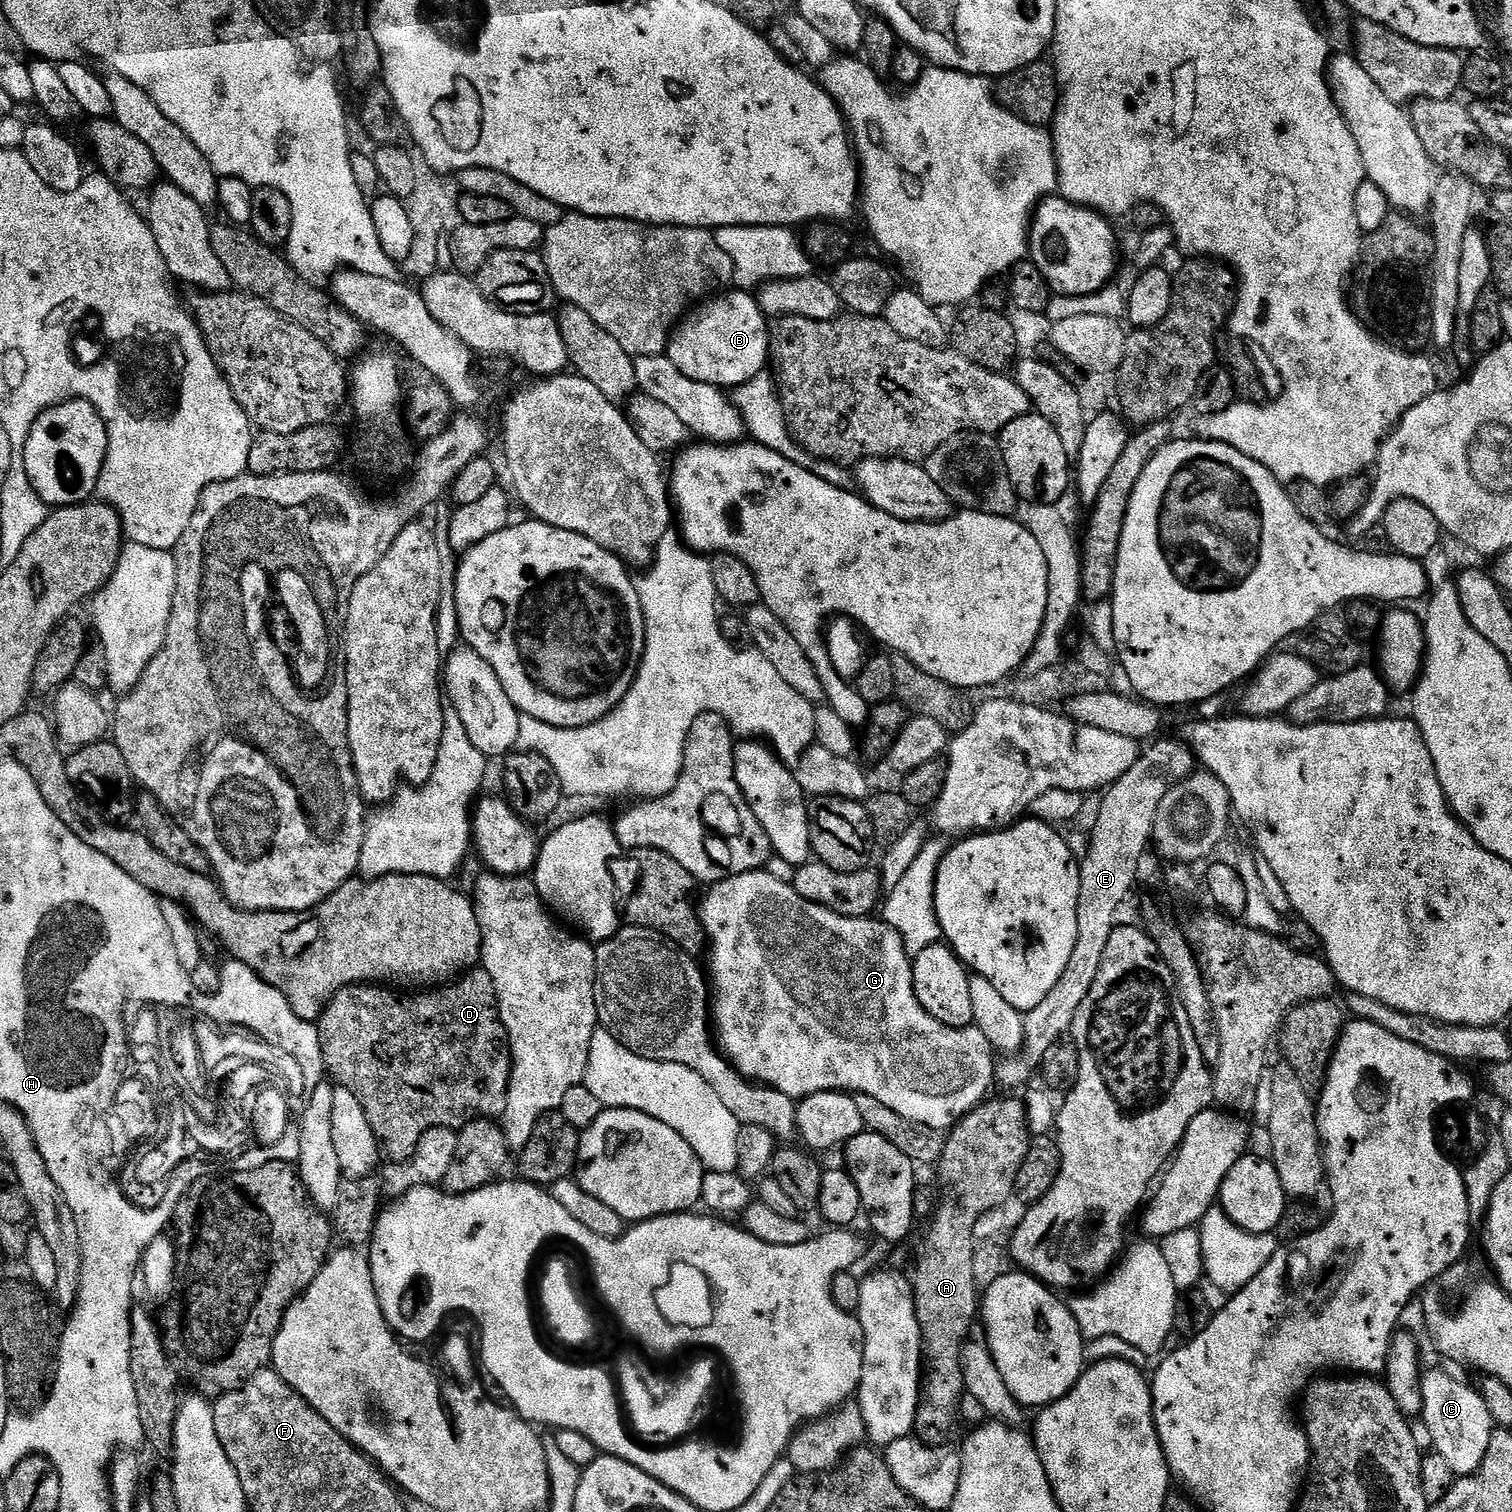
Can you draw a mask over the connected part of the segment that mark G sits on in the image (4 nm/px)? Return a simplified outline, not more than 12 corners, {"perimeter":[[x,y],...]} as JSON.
{"perimeter":[[711,885],[718,1047],[802,1101],[948,1130],[994,1049],[883,919]]}

